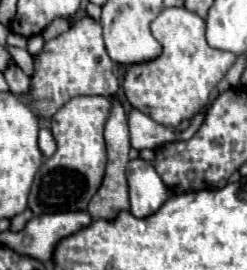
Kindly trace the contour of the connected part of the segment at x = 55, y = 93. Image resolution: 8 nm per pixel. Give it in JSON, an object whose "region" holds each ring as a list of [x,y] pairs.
{"region":[[[90,16],[74,22],[68,32],[44,42],[44,48],[32,56],[34,74],[30,78],[30,88],[26,94],[18,96],[28,102],[28,108],[36,114],[40,122],[50,122],[50,118],[74,96],[114,96],[118,90],[118,80],[112,72],[112,60],[104,48],[102,28]]]}

